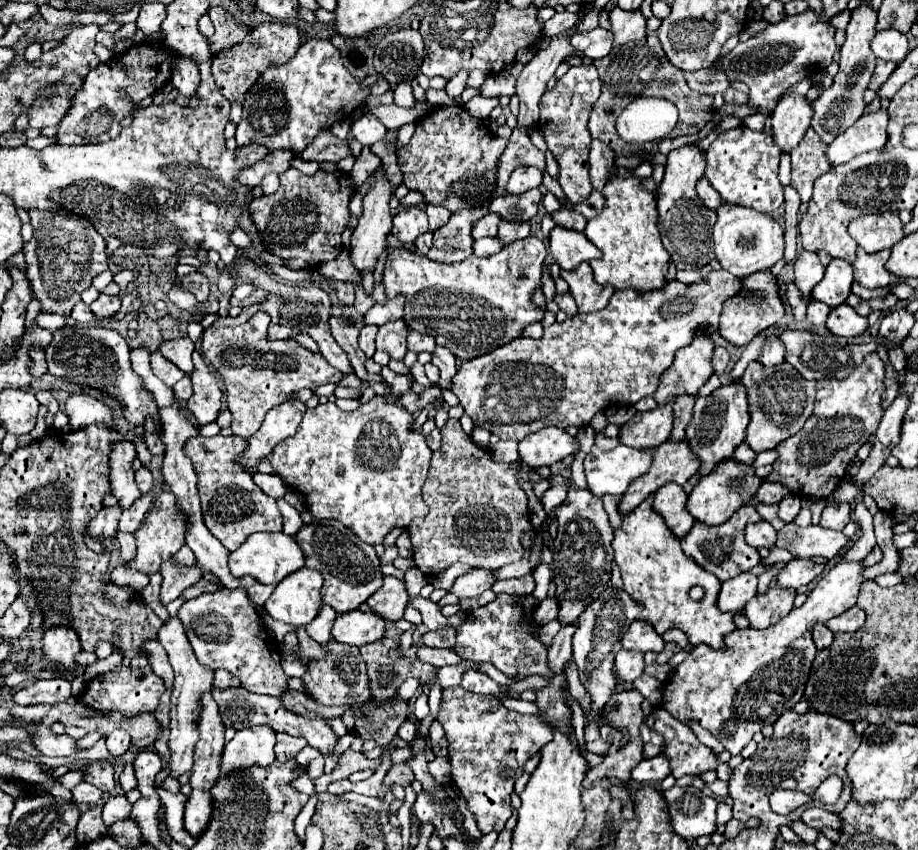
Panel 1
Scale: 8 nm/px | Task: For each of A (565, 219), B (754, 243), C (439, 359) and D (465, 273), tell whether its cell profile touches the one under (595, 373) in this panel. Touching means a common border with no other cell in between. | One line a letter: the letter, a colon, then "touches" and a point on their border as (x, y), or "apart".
A: apart
B: touches (731, 273)
C: touches (454, 376)
D: touches (491, 351)

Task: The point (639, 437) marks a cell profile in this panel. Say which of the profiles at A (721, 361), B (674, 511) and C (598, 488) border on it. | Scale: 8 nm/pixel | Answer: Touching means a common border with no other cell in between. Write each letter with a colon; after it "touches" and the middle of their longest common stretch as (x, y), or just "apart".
A: apart
B: apart
C: touches (635, 447)

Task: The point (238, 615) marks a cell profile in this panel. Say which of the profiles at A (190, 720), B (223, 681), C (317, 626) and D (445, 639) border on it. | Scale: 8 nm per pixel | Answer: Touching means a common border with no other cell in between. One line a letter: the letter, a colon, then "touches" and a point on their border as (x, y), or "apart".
A: touches (191, 645)
B: touches (231, 674)
C: apart
D: apart

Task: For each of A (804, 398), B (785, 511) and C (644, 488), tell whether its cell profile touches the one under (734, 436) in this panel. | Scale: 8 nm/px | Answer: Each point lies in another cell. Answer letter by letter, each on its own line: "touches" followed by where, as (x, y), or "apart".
A: touches (748, 407)
B: apart
C: touches (693, 453)

